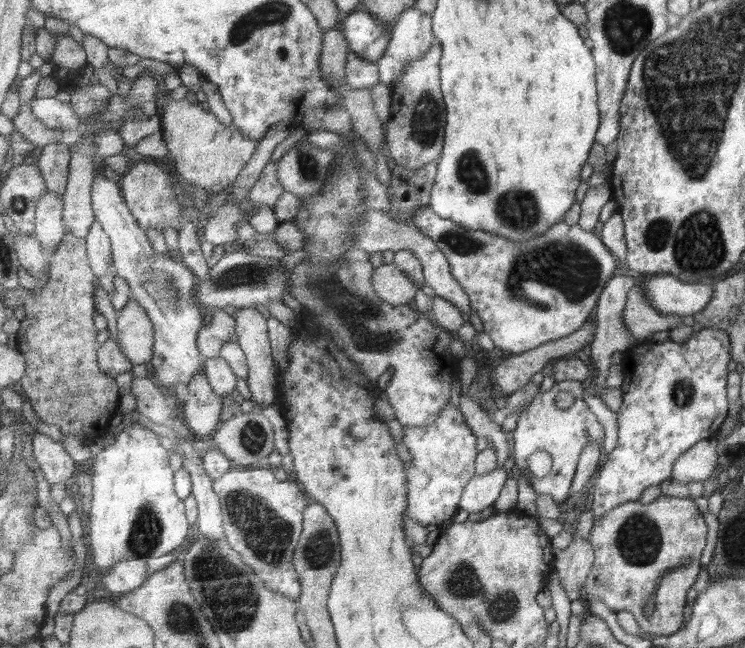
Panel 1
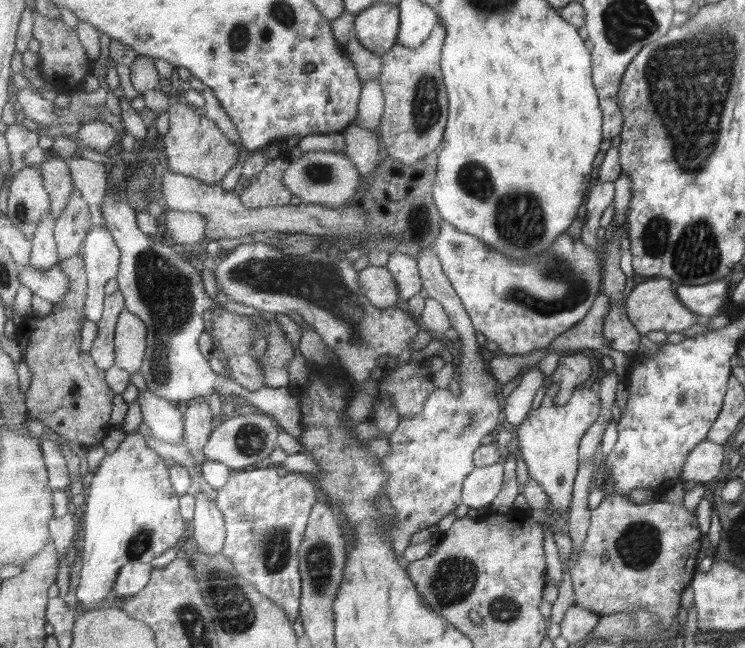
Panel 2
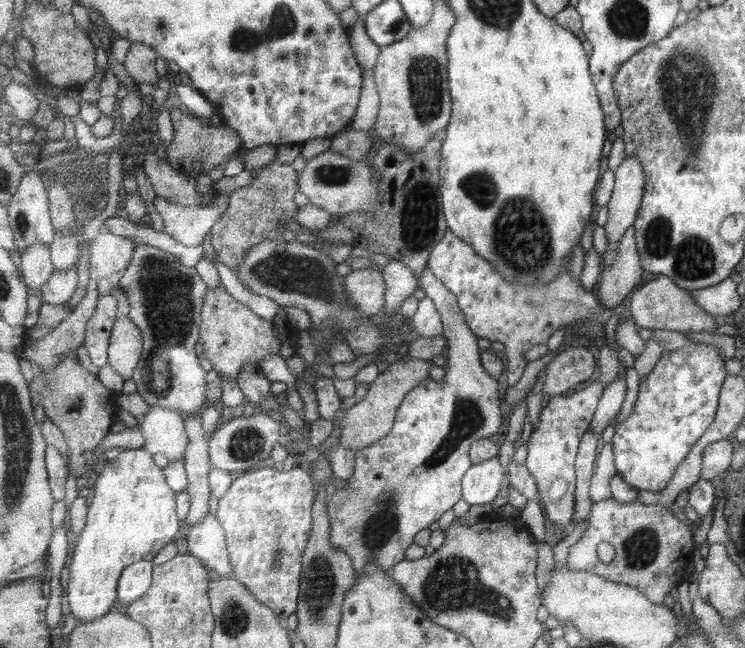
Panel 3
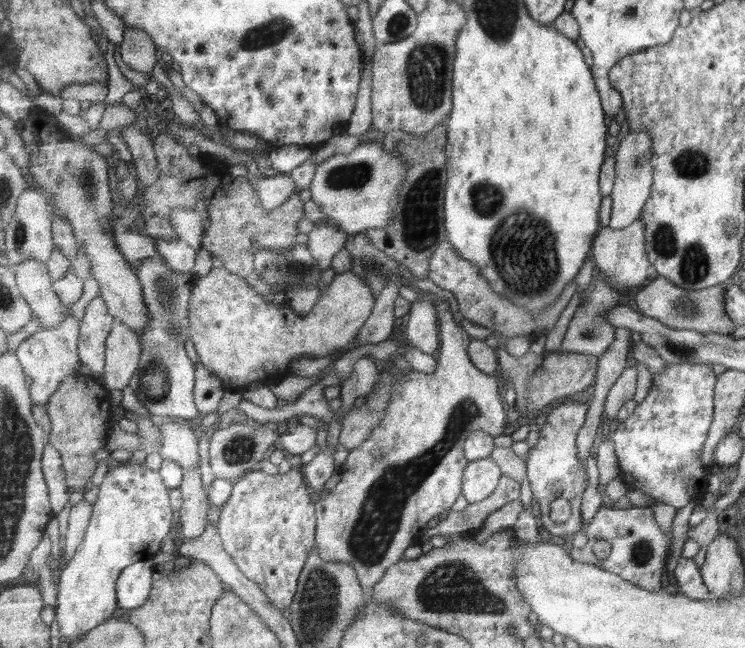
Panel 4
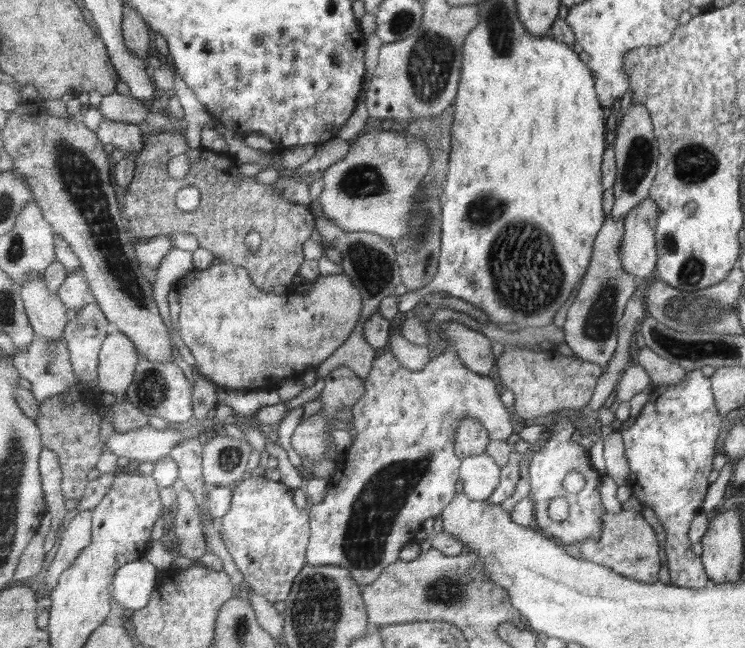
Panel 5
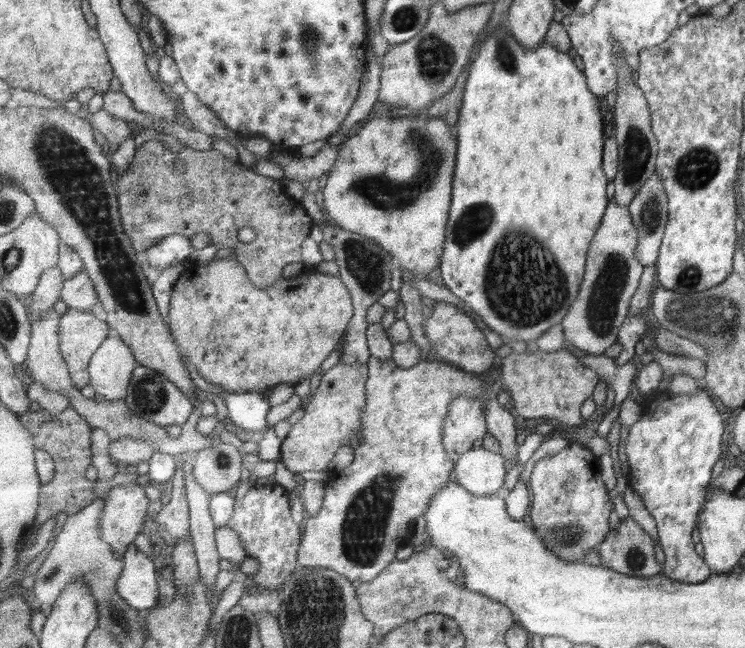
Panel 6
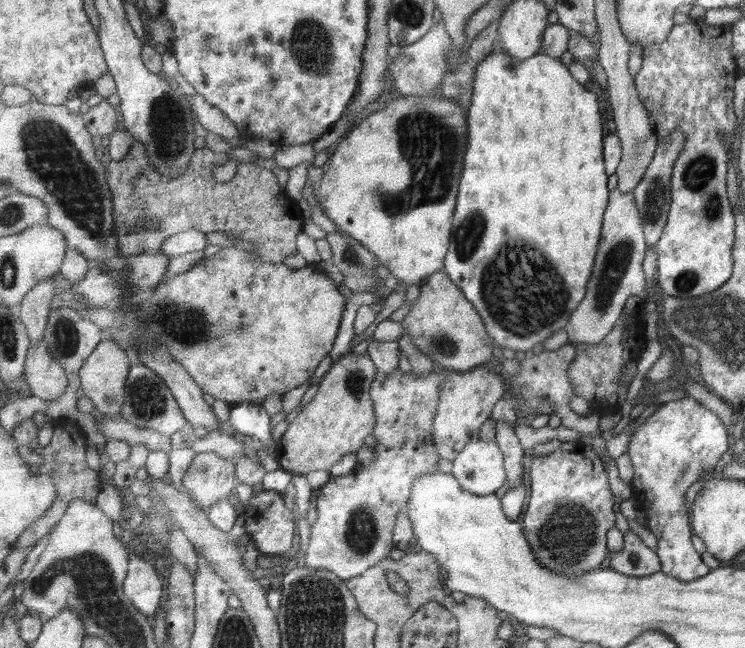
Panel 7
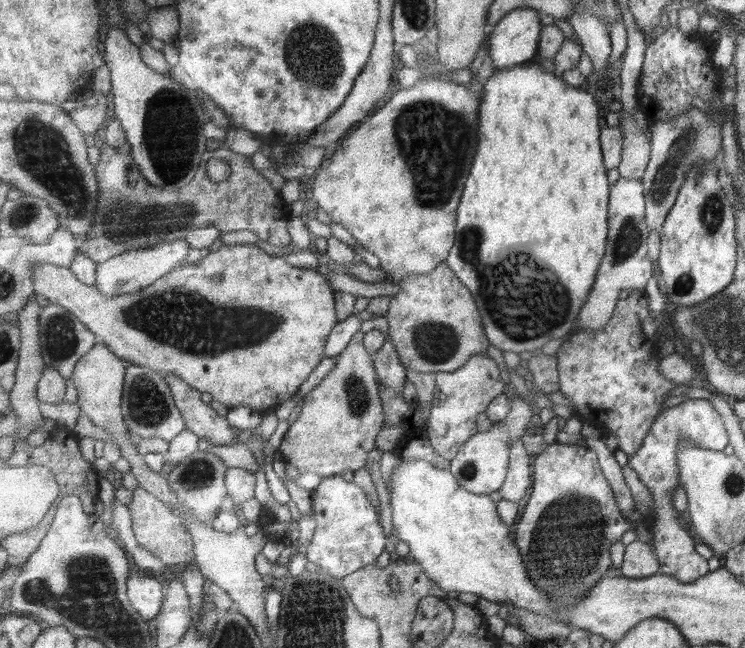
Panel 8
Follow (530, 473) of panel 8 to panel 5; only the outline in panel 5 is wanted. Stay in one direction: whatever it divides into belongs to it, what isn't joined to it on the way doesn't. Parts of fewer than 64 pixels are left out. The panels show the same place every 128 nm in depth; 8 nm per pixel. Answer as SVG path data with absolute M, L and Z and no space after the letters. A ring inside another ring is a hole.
M447 345L419 372L401 366L391 351L379 355L367 377L366 388L366 395L351 412L353 442L338 460L337 470L329 480L331 491L321 504L313 504L309 509L311 538L307 547L308 564L347 568L361 587L374 583L390 564L397 562L401 548L423 532L423 522L439 516L455 499L462 464L455 452L455 441L463 419L479 419L491 439L507 442L513 436L513 418L501 402L497 384L487 375L467 368L454 345Z

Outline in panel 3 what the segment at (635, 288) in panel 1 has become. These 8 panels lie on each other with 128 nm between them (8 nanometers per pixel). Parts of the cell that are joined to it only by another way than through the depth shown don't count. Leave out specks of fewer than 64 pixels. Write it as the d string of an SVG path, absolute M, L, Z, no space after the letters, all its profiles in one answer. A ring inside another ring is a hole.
M666 276L648 281L631 294L631 320L635 326L651 329L667 329L672 331L709 332L717 328L714 315L701 309L687 289L675 286Z

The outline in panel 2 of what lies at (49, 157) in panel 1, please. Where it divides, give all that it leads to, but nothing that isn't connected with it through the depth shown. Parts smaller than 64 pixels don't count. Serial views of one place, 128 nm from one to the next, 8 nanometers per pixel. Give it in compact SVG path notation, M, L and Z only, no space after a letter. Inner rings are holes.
M52 148L49 152L52 152L49 162L41 164L42 166L39 169L42 173L46 190L50 193L52 214L58 219L63 214L63 210L67 208L67 204L71 200L71 192L75 189L73 187L73 180L71 180L69 164Z

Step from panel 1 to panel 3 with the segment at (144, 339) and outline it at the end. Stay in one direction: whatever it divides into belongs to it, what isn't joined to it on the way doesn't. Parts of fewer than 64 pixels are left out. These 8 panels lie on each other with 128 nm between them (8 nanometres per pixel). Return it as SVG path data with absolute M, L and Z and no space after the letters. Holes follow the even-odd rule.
M128 315L116 320L110 340L110 366L122 377L131 380L142 359L142 332Z

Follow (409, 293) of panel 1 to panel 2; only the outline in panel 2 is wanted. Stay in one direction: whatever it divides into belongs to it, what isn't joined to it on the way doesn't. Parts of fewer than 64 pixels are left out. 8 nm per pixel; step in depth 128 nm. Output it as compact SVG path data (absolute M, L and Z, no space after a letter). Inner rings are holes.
M370 266L359 271L359 284L363 286L363 292L367 294L367 298L371 300L371 304L375 304L377 308L391 308L402 305L399 300L399 288L395 278L389 268L386 266Z

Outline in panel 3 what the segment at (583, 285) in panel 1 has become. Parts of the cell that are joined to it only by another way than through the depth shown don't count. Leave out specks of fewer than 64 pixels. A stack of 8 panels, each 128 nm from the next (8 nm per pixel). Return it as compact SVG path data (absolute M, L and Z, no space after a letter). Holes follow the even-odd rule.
M451 230L443 236L440 244L432 251L428 266L435 272L435 276L442 280L458 297L459 306L466 316L467 324L480 338L500 342L505 346L504 357L507 360L506 386L514 388L522 379L529 362L525 359L526 350L531 350L537 344L547 344L547 340L559 330L569 328L569 324L577 318L593 318L603 326L615 316L615 307L605 307L597 295L587 290L580 279L573 279L565 264L563 272L557 280L549 284L537 286L515 286L505 282L503 272L495 268L495 264L484 260L474 252L474 249L455 236Z

